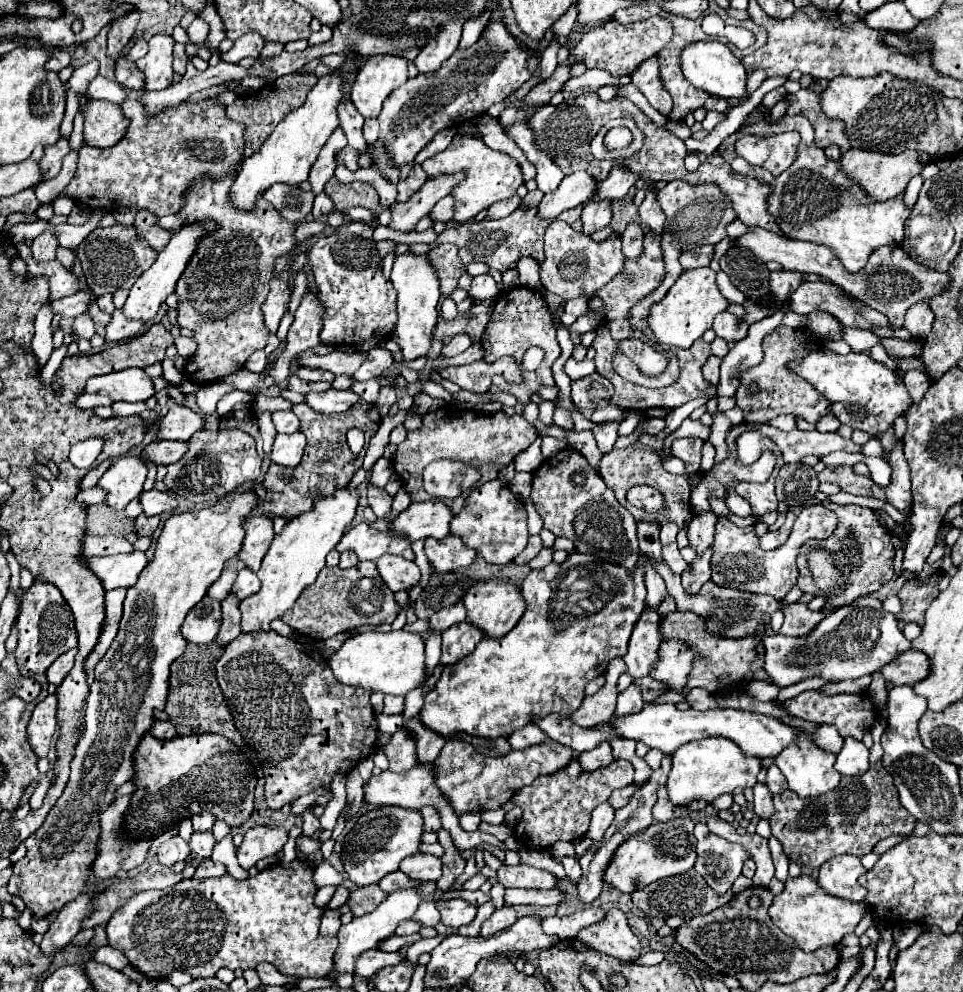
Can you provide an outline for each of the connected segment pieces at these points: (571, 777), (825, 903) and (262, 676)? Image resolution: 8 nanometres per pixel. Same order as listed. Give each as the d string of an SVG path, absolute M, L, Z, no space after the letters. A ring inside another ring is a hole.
M577 760L569 768L555 772L555 776L539 776L533 784L515 792L513 802L523 810L523 818L515 826L515 838L525 848L549 848L557 840L573 842L589 828L591 812L609 798L615 788L627 786L633 780L633 764L629 760L615 760L595 772L579 772Z
M811 876L789 878L785 882L785 890L773 898L769 908L769 916L789 938L797 942L803 952L813 952L821 946L835 946L843 940L843 936L851 934L861 918L869 912L865 902L849 902L839 900L835 896L827 896Z
M251 632L251 636L237 636L223 652L223 656L219 658L217 666L215 666L215 676L217 682L223 690L227 708L231 710L233 716L233 724L235 728L241 732L241 736L245 736L245 744L253 750L253 754L261 760L261 770L265 776L265 802L271 810L281 810L283 804L293 804L297 798L311 794L315 788L323 786L323 784L331 784L333 774L339 768L349 768L353 762L369 756L375 752L375 740L377 740L377 726L375 726L375 714L373 714L373 706L369 702L371 692L363 690L363 688L347 688L343 684L339 684L333 676L331 670L327 670L327 662L323 658L321 652L317 652L317 648L313 644L301 644L293 638L285 638L277 632Z

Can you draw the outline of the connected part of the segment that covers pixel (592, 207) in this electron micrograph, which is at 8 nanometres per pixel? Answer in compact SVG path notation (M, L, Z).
M609 200L587 202L581 212L581 222L583 222L583 232L587 236L607 228L611 222L611 202Z

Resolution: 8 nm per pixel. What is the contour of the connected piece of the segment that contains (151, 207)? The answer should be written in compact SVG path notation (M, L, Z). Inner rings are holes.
M126 89L127 98L121 104L123 114L131 116L131 124L127 128L126 136L119 140L111 148L91 148L83 146L79 150L77 160L77 172L73 180L67 184L67 188L61 192L69 198L73 198L79 204L85 204L89 208L127 208L137 206L139 210L149 210L155 216L167 216L175 214L181 208L181 192L187 190L195 180L201 176L221 176L227 172L235 172L241 154L243 154L243 126L227 120L225 106L219 106L211 102L213 98L201 100L197 104L187 106L185 102L177 108L167 108L157 116L149 116L143 112L143 106L139 104L139 92Z

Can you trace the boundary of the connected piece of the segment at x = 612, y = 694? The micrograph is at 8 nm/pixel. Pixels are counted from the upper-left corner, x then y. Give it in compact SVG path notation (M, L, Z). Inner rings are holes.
M611 664L607 668L607 682L603 684L603 688L593 694L593 696L585 696L581 706L571 714L571 722L577 726L595 726L599 722L605 722L613 716L615 710L615 700L617 700L617 678L621 676L623 668L619 664Z

